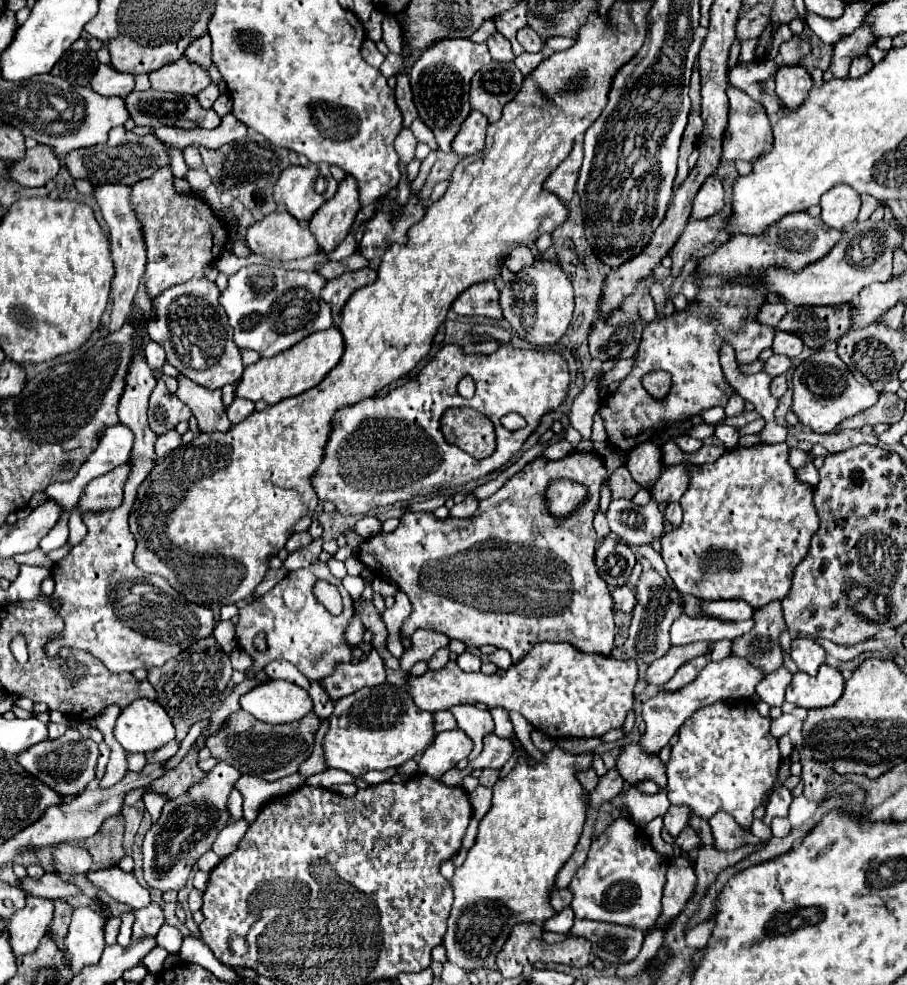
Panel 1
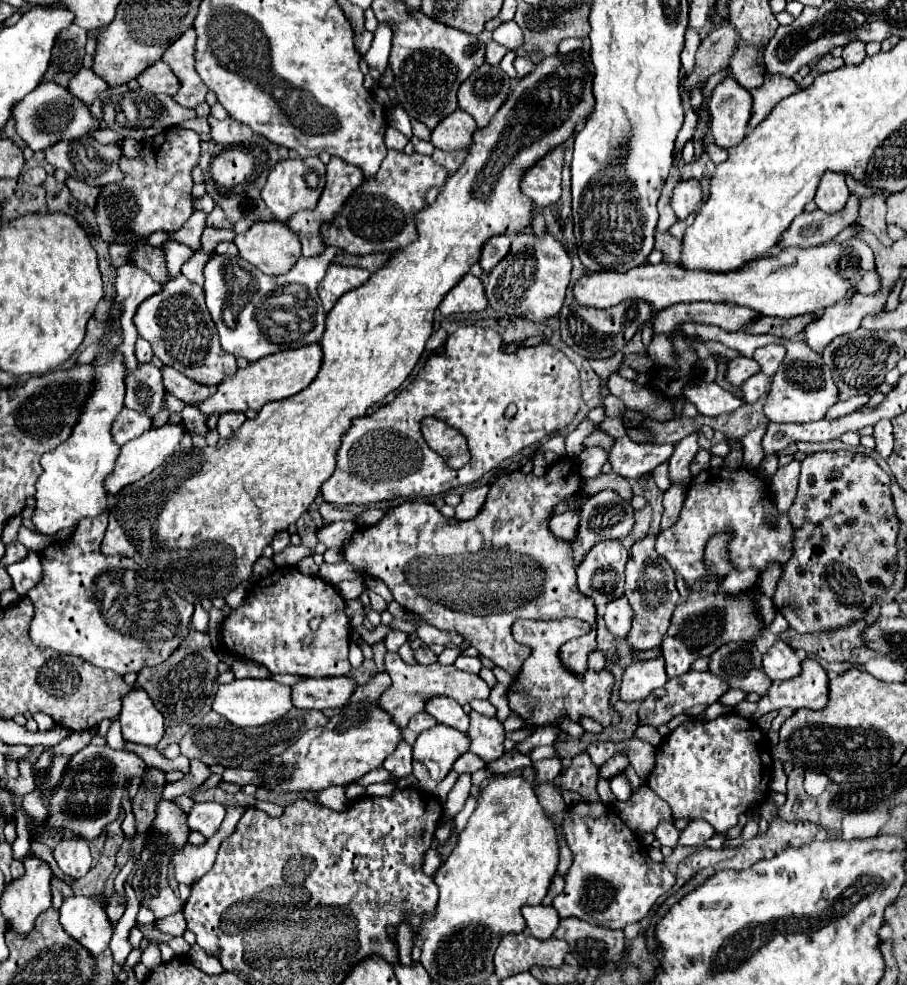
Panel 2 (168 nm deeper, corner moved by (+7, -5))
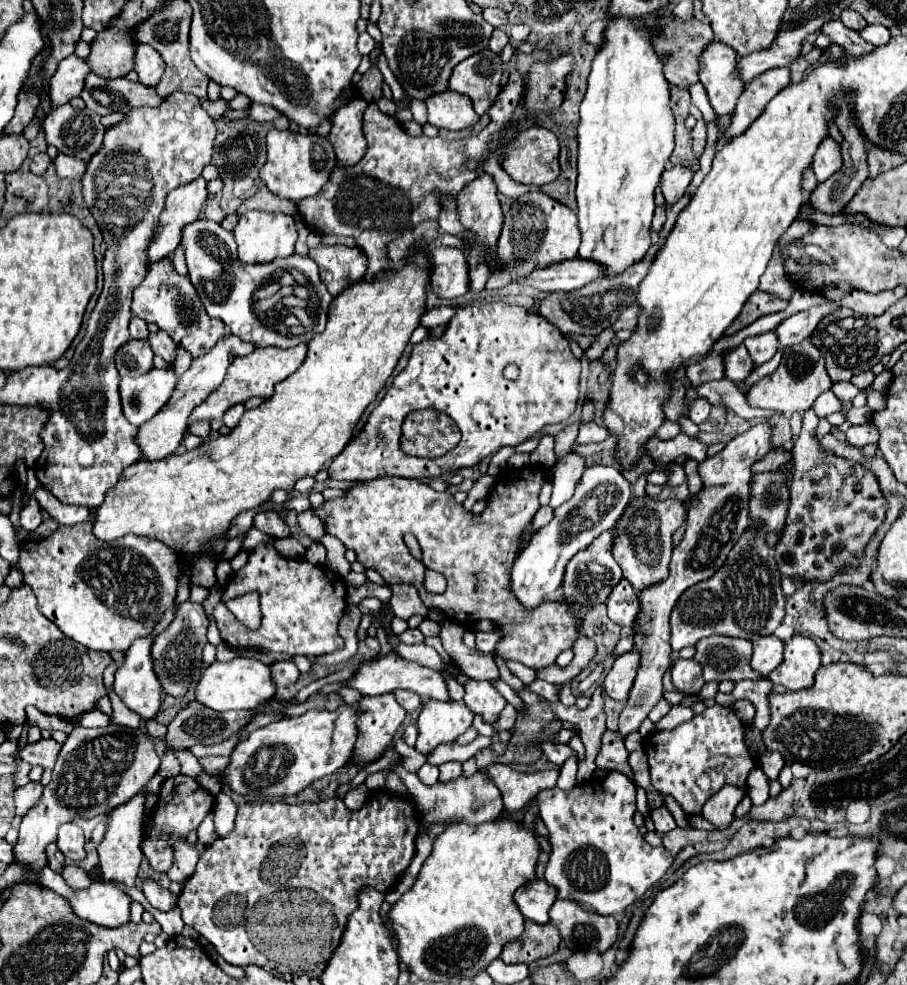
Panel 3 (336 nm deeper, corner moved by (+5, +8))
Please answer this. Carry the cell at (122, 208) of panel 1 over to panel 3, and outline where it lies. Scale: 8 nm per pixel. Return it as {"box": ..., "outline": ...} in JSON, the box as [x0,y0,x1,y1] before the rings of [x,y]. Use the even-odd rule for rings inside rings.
{"box":[54,154,86,180],"outline":[[[58,154],[58,158],[54,160],[56,172],[60,178],[68,178],[68,180],[82,180],[82,174],[86,172],[86,164],[78,158],[70,158],[66,154]]]}

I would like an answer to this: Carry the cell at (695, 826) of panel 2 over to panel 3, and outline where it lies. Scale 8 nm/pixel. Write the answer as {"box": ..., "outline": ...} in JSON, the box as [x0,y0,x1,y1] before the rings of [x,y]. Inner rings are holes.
{"box":[702,786,746,828],"outline":[[[724,786],[720,792],[712,794],[710,800],[702,808],[702,818],[712,822],[716,828],[726,828],[730,826],[734,818],[734,808],[738,802],[744,798],[746,790],[736,788],[736,786]]]}

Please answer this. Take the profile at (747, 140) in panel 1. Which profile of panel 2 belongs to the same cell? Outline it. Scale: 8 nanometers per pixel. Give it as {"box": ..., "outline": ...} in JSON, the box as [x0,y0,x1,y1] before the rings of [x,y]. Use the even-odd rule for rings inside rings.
{"box":[708,77,752,149],"outline":[[[726,77],[714,87],[708,109],[712,115],[710,129],[714,143],[724,149],[738,145],[744,139],[748,115],[752,113],[752,95],[736,79]]]}

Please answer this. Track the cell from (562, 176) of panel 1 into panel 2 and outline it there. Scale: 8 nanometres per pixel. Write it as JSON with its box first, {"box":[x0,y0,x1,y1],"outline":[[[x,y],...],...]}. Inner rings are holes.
{"box":[520,147,564,209],"outline":[[[556,147],[544,155],[538,163],[528,167],[522,175],[520,187],[526,197],[530,197],[536,209],[544,209],[556,199],[560,199],[560,177],[562,177],[564,149]]]}

